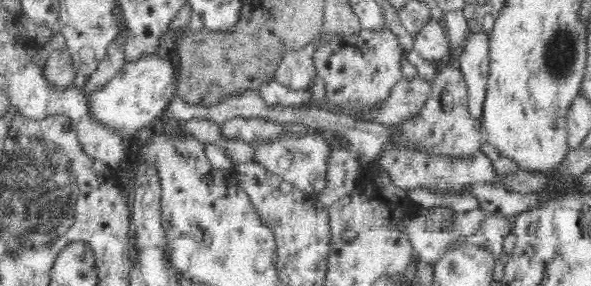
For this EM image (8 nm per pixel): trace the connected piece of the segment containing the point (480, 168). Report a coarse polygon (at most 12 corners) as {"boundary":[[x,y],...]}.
{"boundary":[[410,149],[378,156],[397,184],[505,186],[492,158],[428,157]]}

